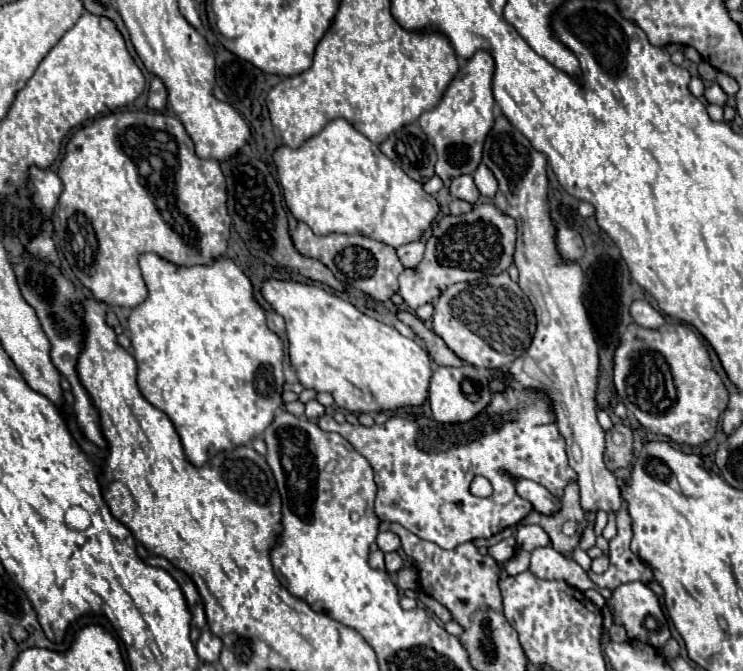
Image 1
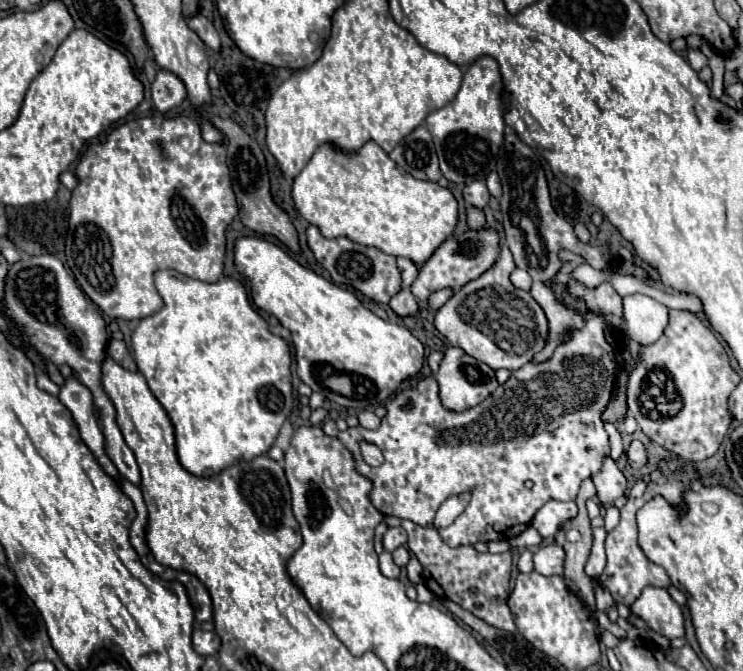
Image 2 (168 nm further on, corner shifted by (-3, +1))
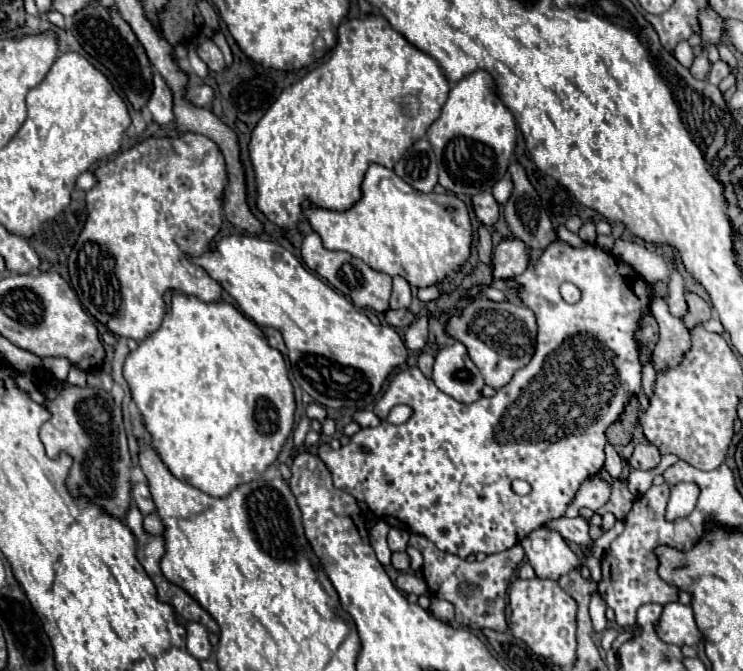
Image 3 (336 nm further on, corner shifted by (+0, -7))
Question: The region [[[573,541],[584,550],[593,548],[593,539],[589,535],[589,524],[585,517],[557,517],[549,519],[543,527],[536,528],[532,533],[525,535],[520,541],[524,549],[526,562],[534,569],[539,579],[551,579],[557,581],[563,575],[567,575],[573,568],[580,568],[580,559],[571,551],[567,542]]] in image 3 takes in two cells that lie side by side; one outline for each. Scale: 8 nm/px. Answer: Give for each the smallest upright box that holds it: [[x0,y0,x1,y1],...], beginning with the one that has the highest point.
[[543,517,593,550],[520,527,580,581]]

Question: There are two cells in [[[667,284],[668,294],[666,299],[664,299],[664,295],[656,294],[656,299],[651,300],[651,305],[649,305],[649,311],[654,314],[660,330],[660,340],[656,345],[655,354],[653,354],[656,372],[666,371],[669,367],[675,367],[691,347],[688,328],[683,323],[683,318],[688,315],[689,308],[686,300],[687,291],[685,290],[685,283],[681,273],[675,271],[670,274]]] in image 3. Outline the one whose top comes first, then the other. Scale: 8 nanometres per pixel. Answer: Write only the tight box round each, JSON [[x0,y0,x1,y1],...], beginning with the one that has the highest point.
[[664,271,689,320],[649,294,690,371]]

